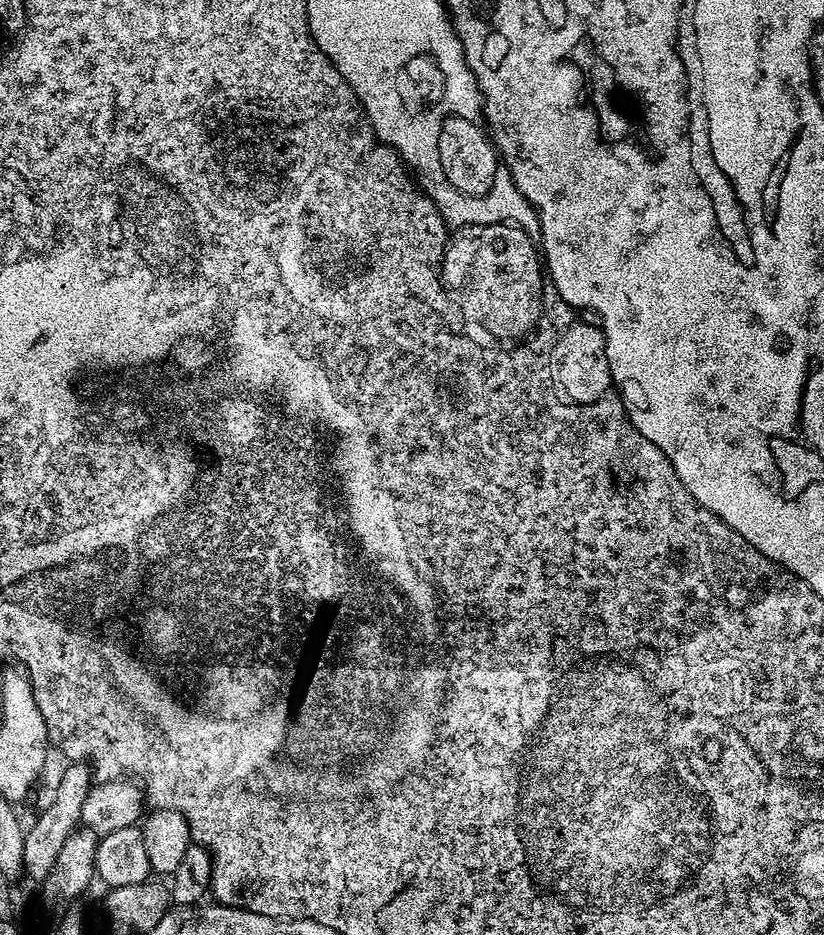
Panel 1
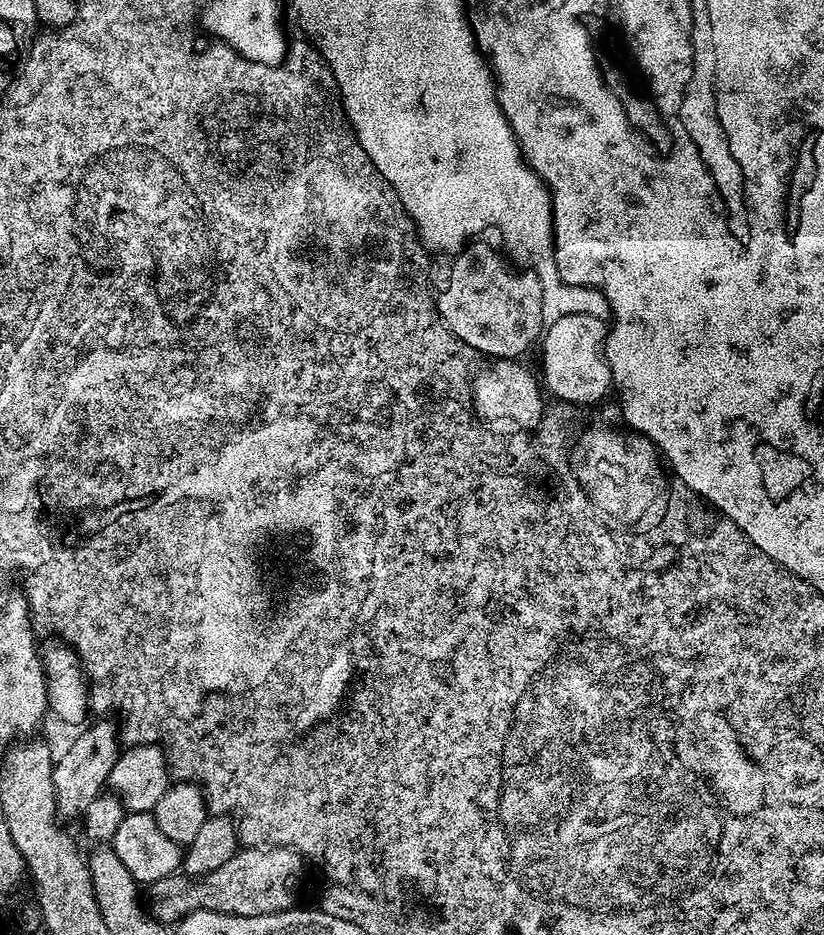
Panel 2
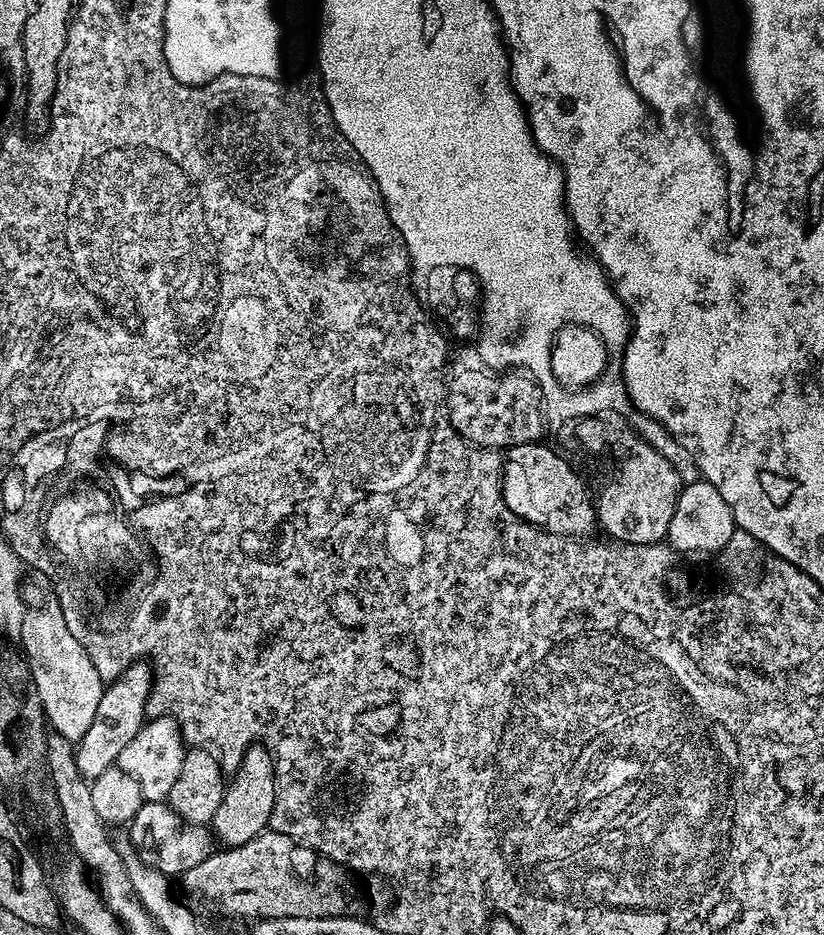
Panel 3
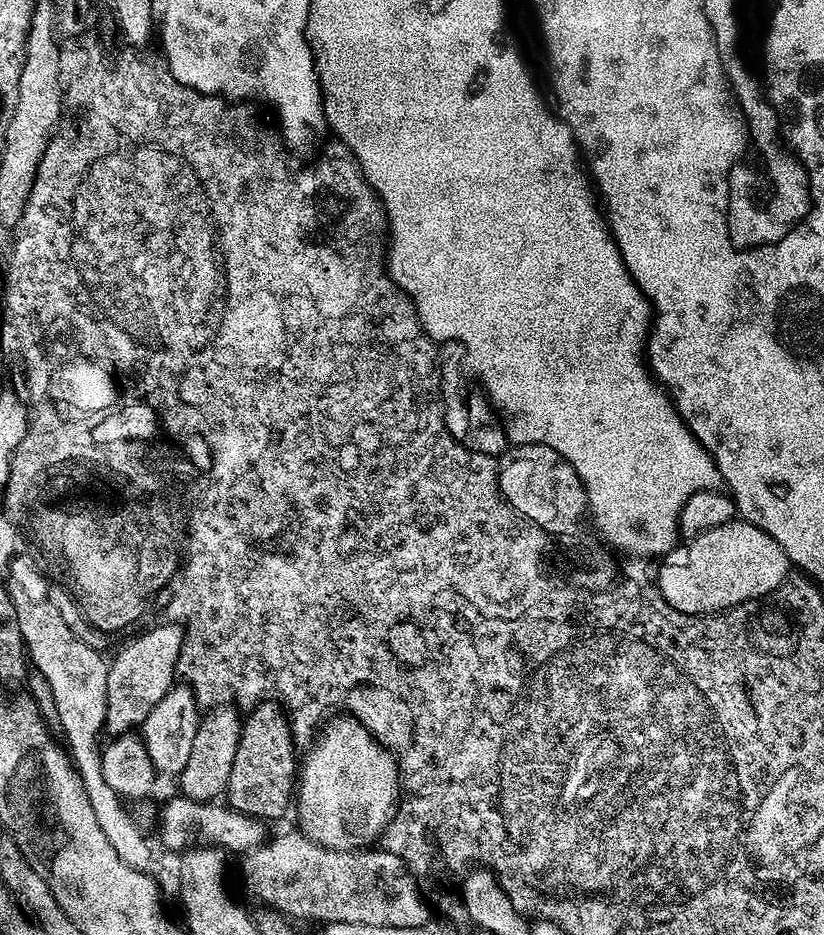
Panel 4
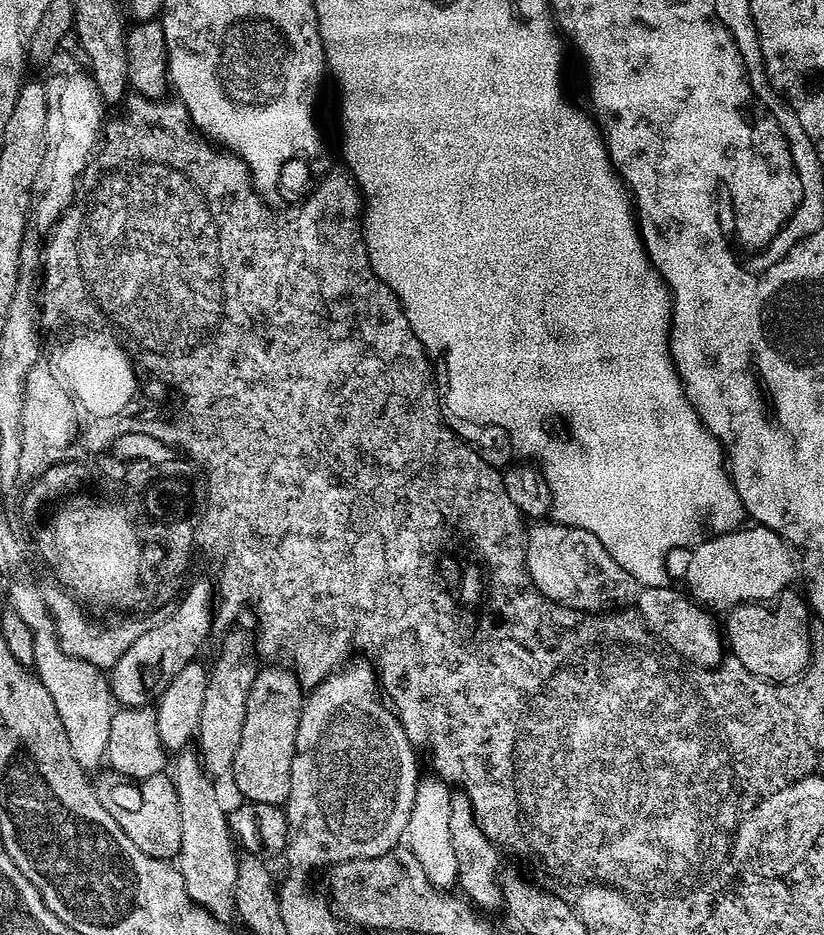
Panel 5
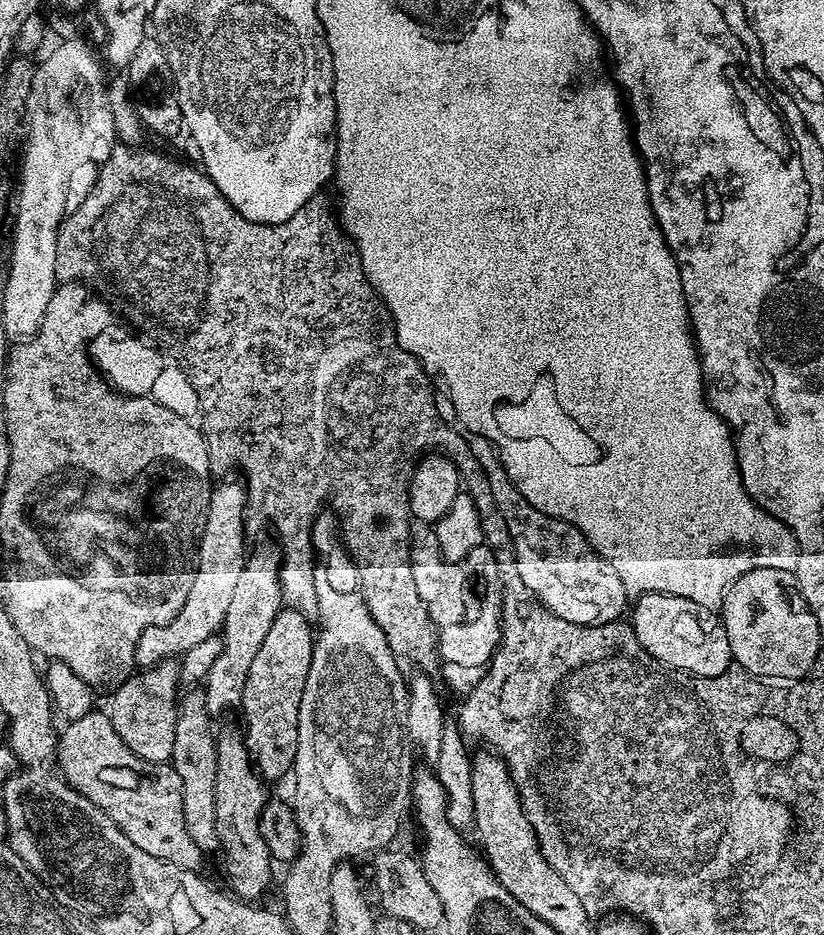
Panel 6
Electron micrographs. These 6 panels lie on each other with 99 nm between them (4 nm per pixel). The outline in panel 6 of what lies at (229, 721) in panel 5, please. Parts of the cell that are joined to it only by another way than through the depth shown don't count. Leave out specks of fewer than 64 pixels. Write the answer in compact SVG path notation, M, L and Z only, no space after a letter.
M260 548L253 556L251 553L245 559L242 575L238 578L230 601L230 610L226 610L220 653L214 660L214 666L210 666L207 680L202 684L208 711L213 714L224 712L227 708L240 708L242 690L246 686L246 674L250 674L250 662L254 662L258 649L270 631L270 625L286 604L284 587L280 584L281 563L281 553L271 552L268 548Z

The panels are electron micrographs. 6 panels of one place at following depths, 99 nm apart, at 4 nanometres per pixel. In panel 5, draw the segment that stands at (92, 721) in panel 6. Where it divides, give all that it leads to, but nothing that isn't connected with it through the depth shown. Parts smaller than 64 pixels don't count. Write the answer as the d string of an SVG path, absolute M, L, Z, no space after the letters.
M167 775L151 776L145 780L120 778L117 784L108 784L99 789L102 806L122 826L126 838L142 850L159 860L171 861L179 857L182 846L182 818L178 814L178 794Z

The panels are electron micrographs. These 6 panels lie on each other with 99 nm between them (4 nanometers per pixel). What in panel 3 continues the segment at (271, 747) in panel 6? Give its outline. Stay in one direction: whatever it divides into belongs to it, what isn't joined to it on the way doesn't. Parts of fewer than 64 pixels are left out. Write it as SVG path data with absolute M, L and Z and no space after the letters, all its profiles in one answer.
M249 744L244 751L238 770L227 781L222 802L218 802L218 810L214 810L214 818L210 825L215 839L223 847L233 848L250 842L255 836L268 828L270 814L274 808L276 797L276 761L272 752L263 744Z

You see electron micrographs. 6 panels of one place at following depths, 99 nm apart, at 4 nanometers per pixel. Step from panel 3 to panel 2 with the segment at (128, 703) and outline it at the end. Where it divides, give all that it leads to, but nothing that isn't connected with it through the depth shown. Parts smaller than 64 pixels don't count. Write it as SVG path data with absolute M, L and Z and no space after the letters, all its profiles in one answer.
M100 718L97 724L89 723L81 731L74 746L60 763L53 763L52 777L56 791L56 811L65 821L83 817L84 811L94 802L97 796L105 791L110 770L122 751L122 741L118 735L118 724L115 719Z

